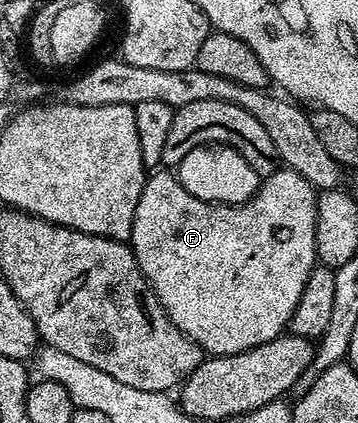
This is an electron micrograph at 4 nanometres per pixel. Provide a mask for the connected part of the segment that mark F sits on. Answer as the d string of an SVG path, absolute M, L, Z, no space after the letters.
M159 169L154 173L148 174L147 183L143 186L141 197L137 201L137 213L133 217L133 229L131 230L131 237L129 246L137 265L141 269L141 273L146 277L148 285L151 286L151 292L159 298L159 303L165 309L165 313L171 319L173 325L177 325L177 329L181 329L181 333L185 333L189 338L199 346L199 350L206 353L208 356L214 357L217 355L232 355L233 353L241 353L253 349L257 345L265 345L269 341L273 341L278 335L284 334L288 330L291 318L293 317L293 309L297 309L297 301L301 301L301 292L305 289L305 281L309 281L309 273L317 266L315 257L315 246L317 245L317 189L309 181L305 181L305 177L301 177L301 173L290 169L280 169L274 171L272 175L266 176L259 186L259 191L246 203L242 205L224 205L221 203L206 203L197 197L193 197L193 193L189 193L189 189L185 189L185 185L181 185L181 181L170 170Z

